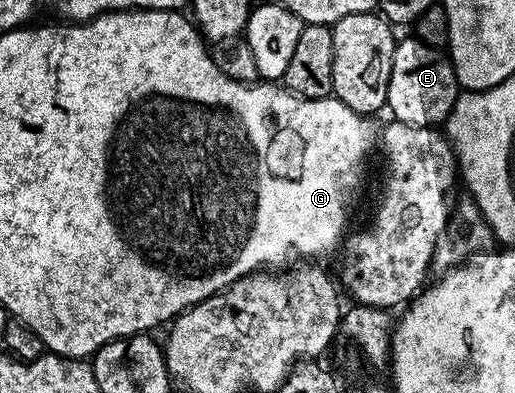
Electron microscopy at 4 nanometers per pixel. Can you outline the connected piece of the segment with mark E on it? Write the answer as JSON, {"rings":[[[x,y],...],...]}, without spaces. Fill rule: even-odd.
{"rings":[[[417,37],[409,38],[399,38],[394,44],[386,107],[397,122],[437,128],[445,124],[460,94],[454,65],[439,48],[424,45]]]}

